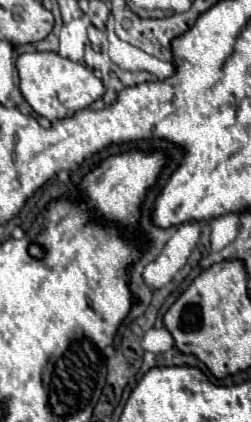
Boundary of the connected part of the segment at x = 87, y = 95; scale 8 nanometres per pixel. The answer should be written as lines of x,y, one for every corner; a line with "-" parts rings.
49,51
23,53
17,59
17,71
19,71
19,89
25,101
31,105
35,113
47,117
51,123
63,117
71,117
75,111
85,109
93,101
101,99
105,93
101,79
97,79
89,67
85,67
83,63
63,59
57,53

